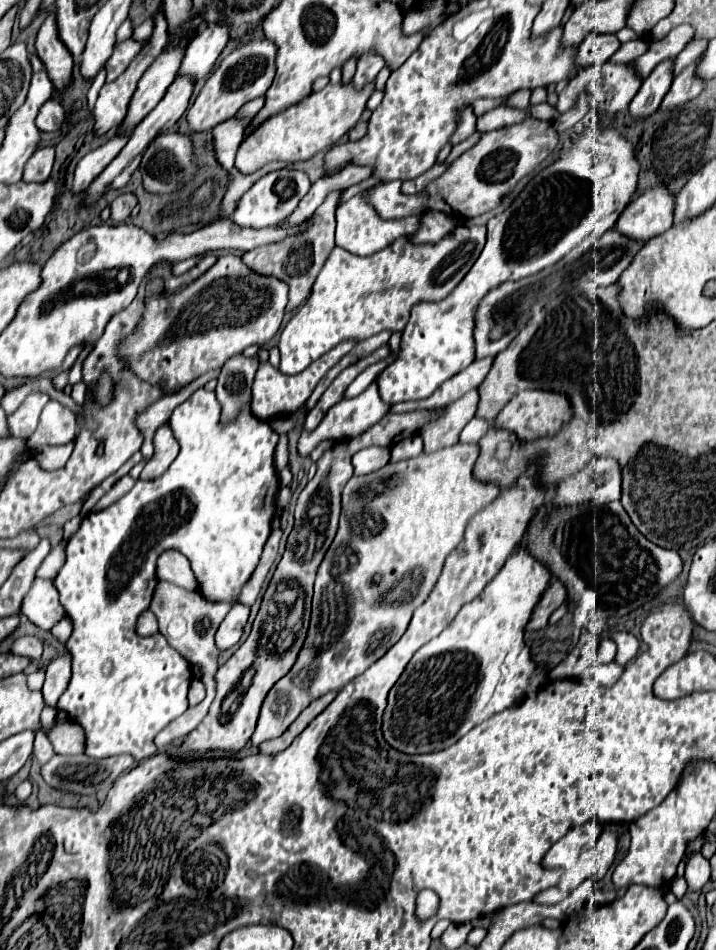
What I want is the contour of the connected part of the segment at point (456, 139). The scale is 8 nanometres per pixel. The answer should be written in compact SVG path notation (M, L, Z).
M465 106L465 110L461 110L461 114L459 114L459 122L457 122L457 130L453 132L453 138L449 138L447 146L439 152L439 160L443 162L447 158L447 154L451 152L451 148L455 144L459 144L461 140L469 138L473 132L475 132L475 114L473 114L471 106Z

